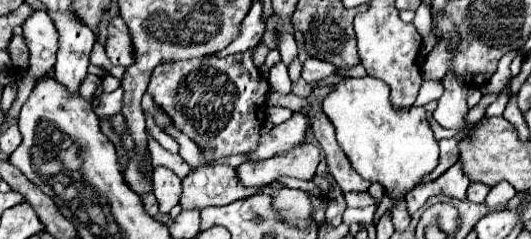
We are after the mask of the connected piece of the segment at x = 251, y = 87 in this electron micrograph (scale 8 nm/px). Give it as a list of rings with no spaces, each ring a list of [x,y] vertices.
[[[254,48],[244,54],[232,54],[222,58],[216,54],[208,54],[204,58],[160,62],[160,66],[154,68],[148,84],[148,94],[154,98],[154,102],[174,120],[176,128],[180,128],[188,138],[192,138],[202,150],[208,152],[208,158],[246,154],[256,150],[262,138],[260,128],[264,124],[264,106],[268,92],[270,92],[268,80],[254,66]]]

